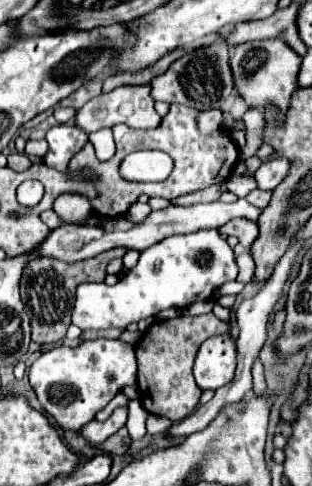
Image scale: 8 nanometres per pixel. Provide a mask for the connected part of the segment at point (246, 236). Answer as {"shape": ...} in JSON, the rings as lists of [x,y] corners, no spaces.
{"shape":[[[231,219],[223,227],[219,227],[219,233],[221,235],[235,235],[241,241],[241,245],[251,247],[251,243],[259,235],[259,229],[257,229],[257,223],[253,223],[253,221],[247,221],[247,219]]]}

